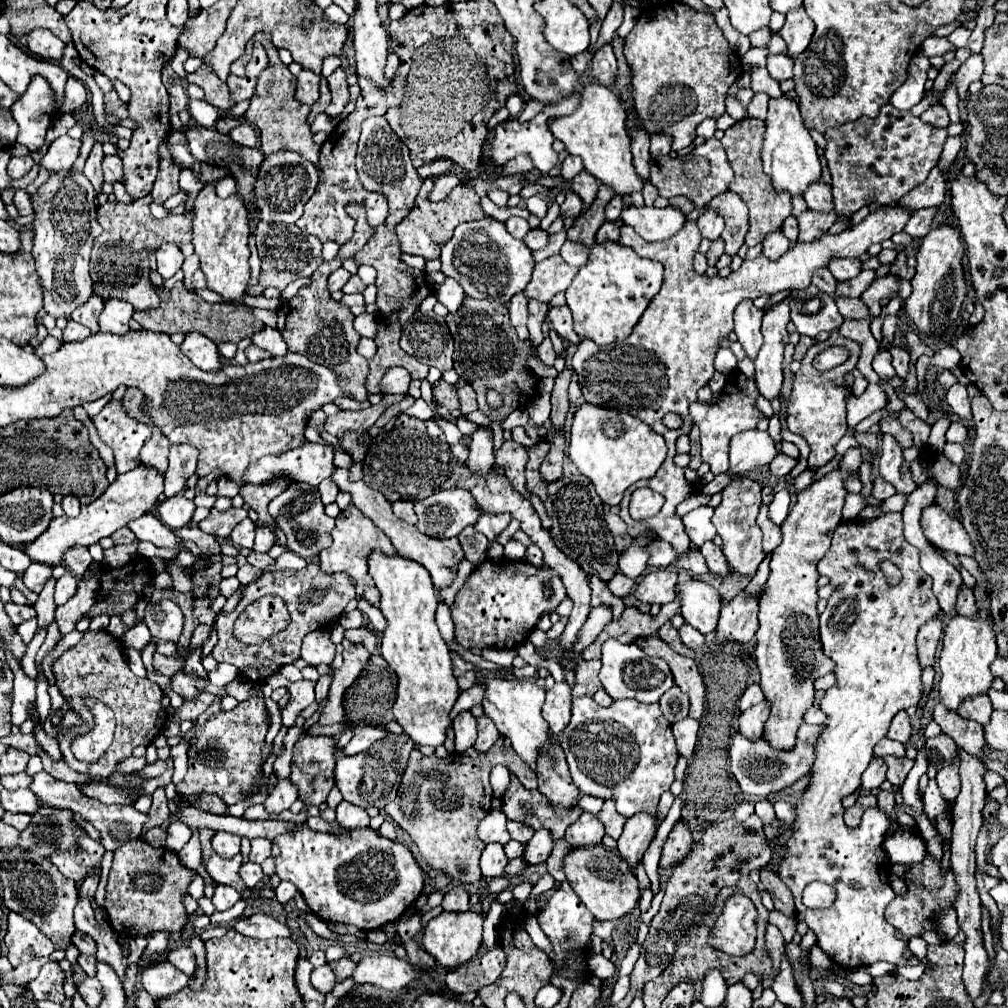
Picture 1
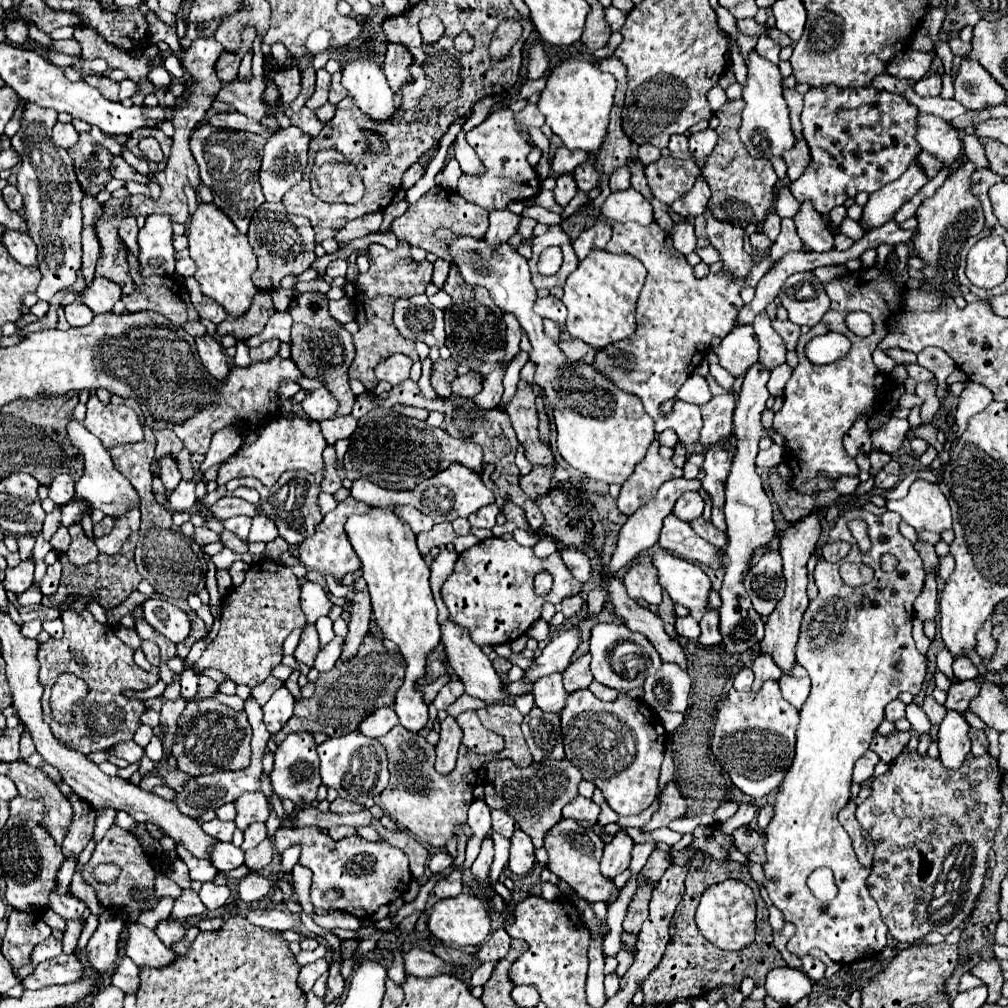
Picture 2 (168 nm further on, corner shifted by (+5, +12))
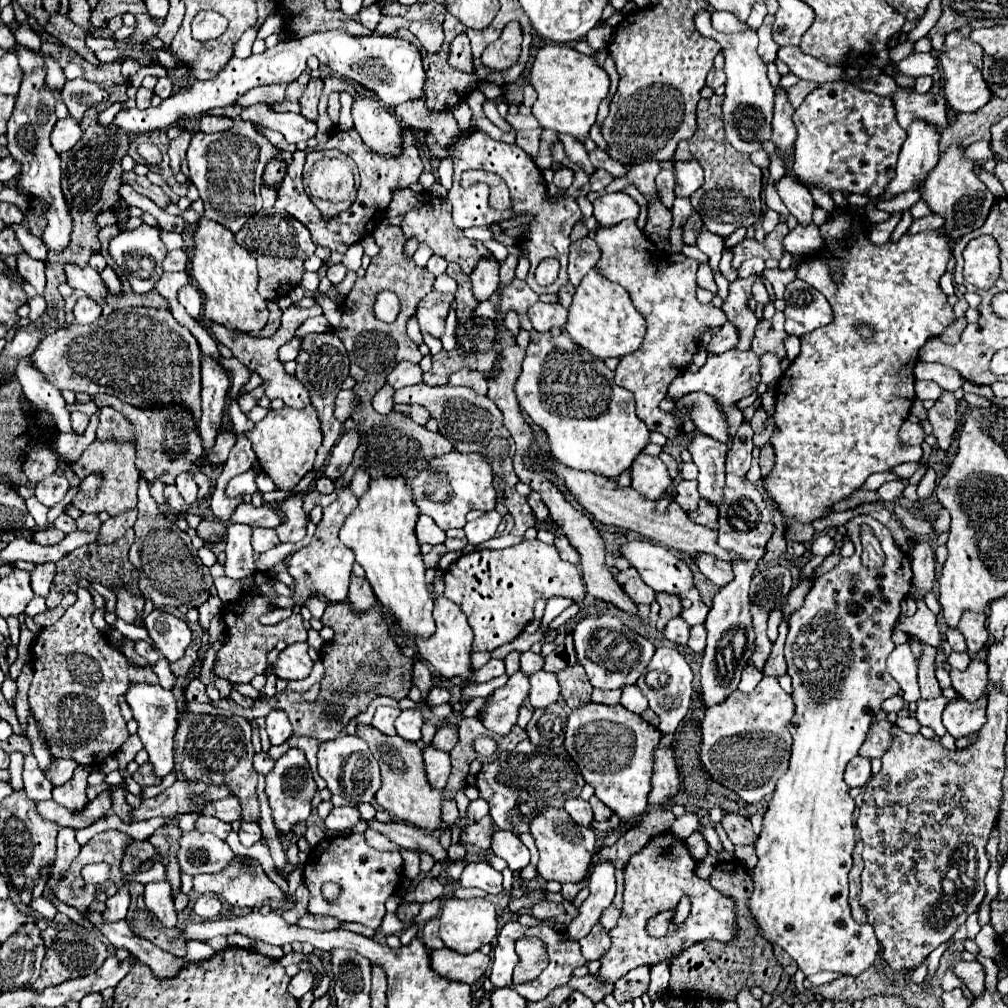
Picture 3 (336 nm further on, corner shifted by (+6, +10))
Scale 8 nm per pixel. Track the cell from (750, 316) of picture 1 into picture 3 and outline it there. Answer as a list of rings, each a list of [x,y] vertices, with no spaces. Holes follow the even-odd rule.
[[[728,350],[728,352],[720,354],[720,356],[708,356],[706,364],[698,372],[684,372],[684,374],[676,376],[672,380],[672,386],[668,386],[666,398],[678,402],[684,394],[690,394],[690,392],[710,394],[716,400],[716,404],[720,406],[720,410],[724,412],[724,416],[726,416],[728,438],[732,440],[732,434],[736,434],[736,430],[740,428],[740,422],[742,422],[742,410],[736,404],[742,398],[754,394],[758,384],[760,384],[760,358],[752,350],[748,350],[748,352]]]

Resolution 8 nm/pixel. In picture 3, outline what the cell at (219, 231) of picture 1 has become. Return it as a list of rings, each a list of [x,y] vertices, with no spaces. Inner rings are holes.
[[[202,218],[200,226],[194,234],[194,260],[192,260],[192,276],[198,282],[204,294],[204,318],[208,322],[220,322],[228,330],[238,332],[256,332],[262,330],[268,322],[268,306],[266,300],[258,294],[258,274],[256,274],[256,260],[248,250],[236,244],[234,234],[208,220]]]

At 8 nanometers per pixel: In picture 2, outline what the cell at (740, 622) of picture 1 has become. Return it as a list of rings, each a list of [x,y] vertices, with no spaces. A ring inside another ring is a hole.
[[[711,608],[703,614],[703,620],[699,622],[701,624],[701,636],[699,636],[699,642],[703,646],[715,646],[721,642],[721,632],[719,632],[719,616],[717,616],[717,608]]]

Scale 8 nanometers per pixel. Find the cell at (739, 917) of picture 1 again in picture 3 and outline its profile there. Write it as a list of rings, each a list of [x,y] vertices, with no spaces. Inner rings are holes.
[[[664,832],[664,834],[654,836],[638,854],[634,854],[628,860],[628,864],[624,866],[624,904],[622,904],[622,914],[618,918],[616,928],[612,928],[608,932],[608,936],[610,936],[610,948],[600,958],[600,970],[596,974],[598,982],[602,982],[602,984],[614,984],[618,978],[622,978],[624,974],[628,974],[636,966],[656,966],[660,962],[672,962],[680,952],[686,950],[686,946],[692,946],[696,942],[704,942],[704,940],[730,942],[734,938],[736,916],[734,916],[734,902],[732,902],[732,898],[722,896],[718,890],[714,890],[710,886],[708,880],[697,876],[695,872],[697,866],[698,862],[688,852],[686,842],[680,840],[680,838],[676,838],[672,832]],[[684,895],[690,898],[690,914],[688,914],[688,918],[682,922],[679,928],[676,928],[673,917],[668,926],[668,934],[666,936],[662,936],[662,938],[650,936],[646,932],[648,920],[654,918],[654,914],[660,914],[663,911],[672,910],[676,912],[679,900]]]

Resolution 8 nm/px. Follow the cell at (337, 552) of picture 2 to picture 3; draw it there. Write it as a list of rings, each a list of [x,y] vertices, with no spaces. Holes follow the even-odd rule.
[[[340,486],[336,492],[338,492],[338,498],[330,506],[324,508],[322,522],[318,524],[312,542],[296,550],[288,558],[288,574],[294,578],[294,584],[290,586],[290,590],[292,590],[292,600],[296,606],[304,606],[312,594],[322,594],[330,602],[344,602],[348,598],[348,584],[350,584],[354,554],[350,548],[346,548],[340,542],[338,530],[342,522],[346,520],[346,516],[358,506],[358,500],[348,486]]]

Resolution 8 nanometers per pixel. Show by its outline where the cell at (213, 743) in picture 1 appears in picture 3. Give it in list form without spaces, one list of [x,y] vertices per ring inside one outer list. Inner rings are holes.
[[[188,704],[182,720],[178,724],[174,736],[174,758],[176,758],[176,774],[190,782],[210,782],[224,784],[232,790],[232,794],[246,804],[242,808],[242,820],[258,822],[260,808],[256,798],[256,782],[258,774],[252,766],[254,748],[250,742],[250,722],[246,718],[236,716],[232,710],[222,710],[212,704]]]

